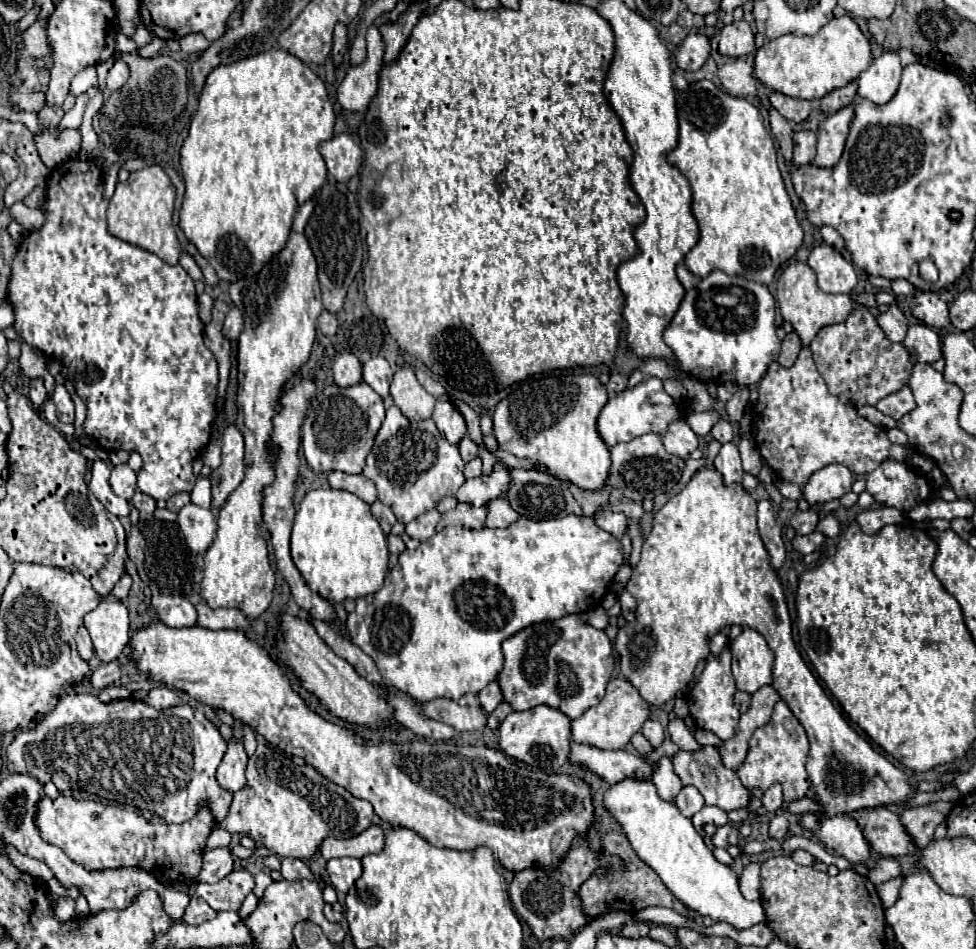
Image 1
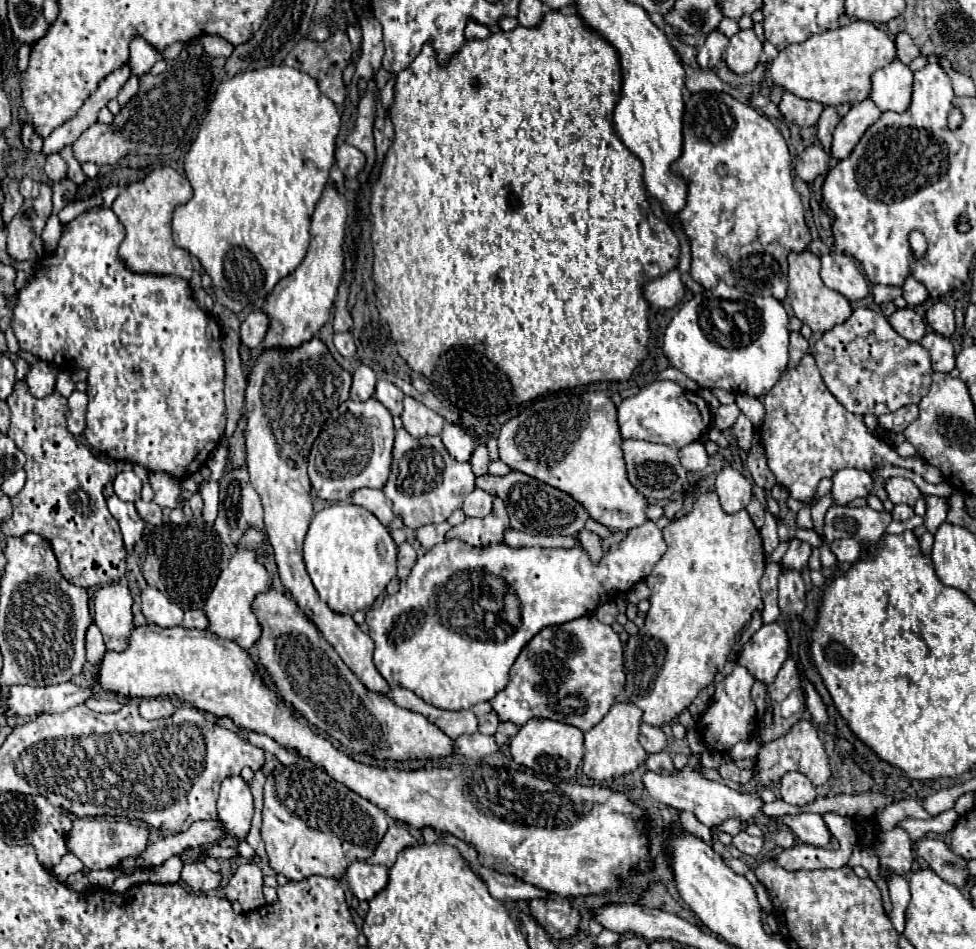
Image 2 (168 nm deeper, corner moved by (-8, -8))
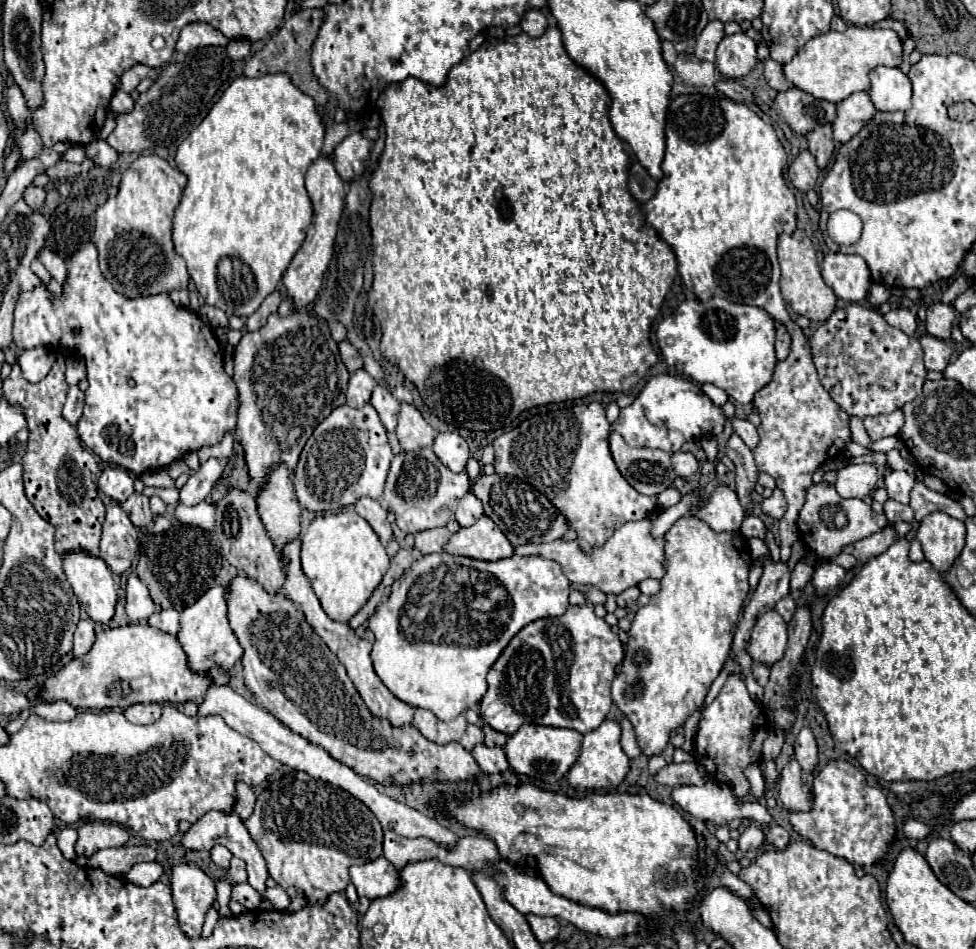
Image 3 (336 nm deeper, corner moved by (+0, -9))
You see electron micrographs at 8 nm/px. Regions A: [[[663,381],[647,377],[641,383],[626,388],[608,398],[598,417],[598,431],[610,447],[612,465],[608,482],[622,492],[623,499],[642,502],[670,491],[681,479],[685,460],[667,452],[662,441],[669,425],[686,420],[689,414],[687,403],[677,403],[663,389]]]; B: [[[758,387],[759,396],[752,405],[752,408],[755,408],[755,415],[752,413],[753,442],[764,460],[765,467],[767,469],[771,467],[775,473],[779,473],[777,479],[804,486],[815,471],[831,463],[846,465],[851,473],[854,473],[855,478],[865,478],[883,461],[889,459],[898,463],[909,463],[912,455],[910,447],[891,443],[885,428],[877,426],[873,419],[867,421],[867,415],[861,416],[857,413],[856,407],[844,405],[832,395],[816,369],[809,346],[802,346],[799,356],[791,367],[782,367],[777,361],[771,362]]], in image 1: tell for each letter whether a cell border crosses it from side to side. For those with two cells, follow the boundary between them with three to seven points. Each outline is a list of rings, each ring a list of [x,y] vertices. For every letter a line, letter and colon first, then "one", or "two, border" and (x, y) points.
A: two, border (662, 435), (655, 432), (646, 432), (629, 440), (616, 442), (610, 448)
B: one

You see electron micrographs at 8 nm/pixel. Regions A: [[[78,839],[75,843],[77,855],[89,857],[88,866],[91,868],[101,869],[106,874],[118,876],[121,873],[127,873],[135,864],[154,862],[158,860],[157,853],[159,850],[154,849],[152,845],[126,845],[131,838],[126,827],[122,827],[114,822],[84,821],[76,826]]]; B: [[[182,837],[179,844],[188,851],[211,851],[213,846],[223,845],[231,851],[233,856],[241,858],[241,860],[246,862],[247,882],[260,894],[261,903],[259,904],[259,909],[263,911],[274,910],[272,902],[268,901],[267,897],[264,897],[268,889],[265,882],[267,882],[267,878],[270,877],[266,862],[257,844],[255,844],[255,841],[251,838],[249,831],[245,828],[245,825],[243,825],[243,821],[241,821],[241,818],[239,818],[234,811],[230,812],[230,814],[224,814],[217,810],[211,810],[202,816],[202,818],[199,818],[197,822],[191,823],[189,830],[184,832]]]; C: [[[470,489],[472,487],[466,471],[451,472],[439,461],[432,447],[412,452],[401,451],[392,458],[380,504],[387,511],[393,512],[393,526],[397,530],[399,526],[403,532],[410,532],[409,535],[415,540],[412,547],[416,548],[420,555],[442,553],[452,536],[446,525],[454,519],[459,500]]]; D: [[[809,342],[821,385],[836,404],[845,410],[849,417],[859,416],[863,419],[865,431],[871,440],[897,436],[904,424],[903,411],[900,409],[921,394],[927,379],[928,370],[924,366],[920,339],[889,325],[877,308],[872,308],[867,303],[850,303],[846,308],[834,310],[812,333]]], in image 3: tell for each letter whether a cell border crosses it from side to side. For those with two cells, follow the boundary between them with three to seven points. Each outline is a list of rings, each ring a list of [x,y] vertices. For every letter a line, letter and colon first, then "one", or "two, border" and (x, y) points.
A: two, border (125, 845), (98, 849), (90, 857)
B: one
C: two, border (445, 527), (438, 526), (424, 529), (412, 536)
D: two, border (899, 409), (889, 413), (867, 415), (862, 418)

